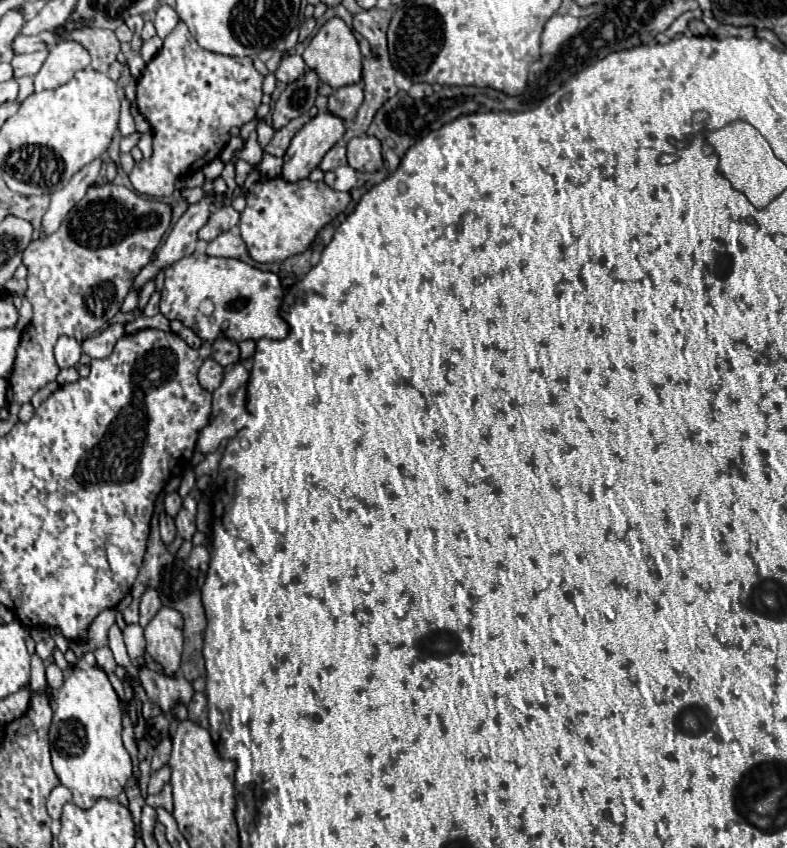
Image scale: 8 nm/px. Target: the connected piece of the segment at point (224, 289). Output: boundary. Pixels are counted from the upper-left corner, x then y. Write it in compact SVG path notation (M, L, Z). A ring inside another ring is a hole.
M207 254L185 256L165 270L165 286L161 290L161 314L171 320L181 320L201 340L213 342L217 338L231 338L235 342L287 336L287 324L277 316L283 300L281 280L273 272L261 272L241 260L211 258ZM203 300L213 302L213 314L205 316L199 306Z

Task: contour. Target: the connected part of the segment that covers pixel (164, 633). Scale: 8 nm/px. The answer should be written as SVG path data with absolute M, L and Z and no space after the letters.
M161 608L145 628L147 654L163 668L165 676L175 676L181 666L183 620L173 608Z

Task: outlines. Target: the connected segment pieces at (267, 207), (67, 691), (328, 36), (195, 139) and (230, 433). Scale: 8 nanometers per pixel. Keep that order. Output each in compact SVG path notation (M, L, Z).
M283 176L261 178L253 184L245 212L241 214L241 238L255 262L281 262L289 256L305 252L317 232L341 214L349 200L349 192L333 190L325 182L311 182L309 178L287 182Z
M95 666L75 668L55 696L55 712L49 730L53 770L73 794L73 804L87 810L99 798L115 800L133 774L131 756L121 742L119 698L107 674Z
M329 18L319 32L311 38L309 46L303 52L303 60L307 68L313 68L321 82L341 88L345 84L355 84L361 80L361 54L359 54L359 44L353 36L353 30L341 20L341 18Z
M183 22L163 40L163 48L153 56L153 60L145 66L143 76L137 80L137 98L135 104L139 112L147 118L153 130L153 154L149 160L141 160L135 164L129 180L133 188L151 198L165 198L175 192L175 182L195 174L213 162L225 144L229 142L229 130L233 126L243 126L251 122L261 106L263 98L263 76L255 70L251 58L233 58L209 52L201 48L195 38L189 34Z
M237 362L225 372L221 386L213 390L211 420L201 430L197 440L197 450L201 450L203 454L215 452L223 440L233 438L251 420L251 416L245 410L247 380L249 380L249 372L241 362Z

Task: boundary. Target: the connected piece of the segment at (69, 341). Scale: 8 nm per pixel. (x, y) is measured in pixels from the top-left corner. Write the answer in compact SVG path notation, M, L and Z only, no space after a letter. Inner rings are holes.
M61 336L57 340L55 346L55 360L59 364L59 368L71 368L79 364L79 356L81 356L81 344L73 338Z

